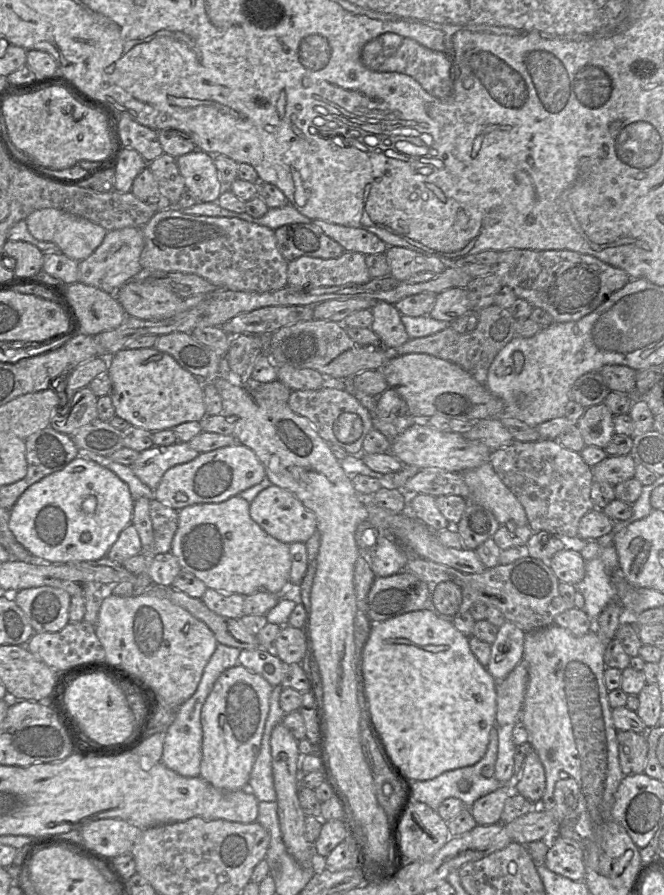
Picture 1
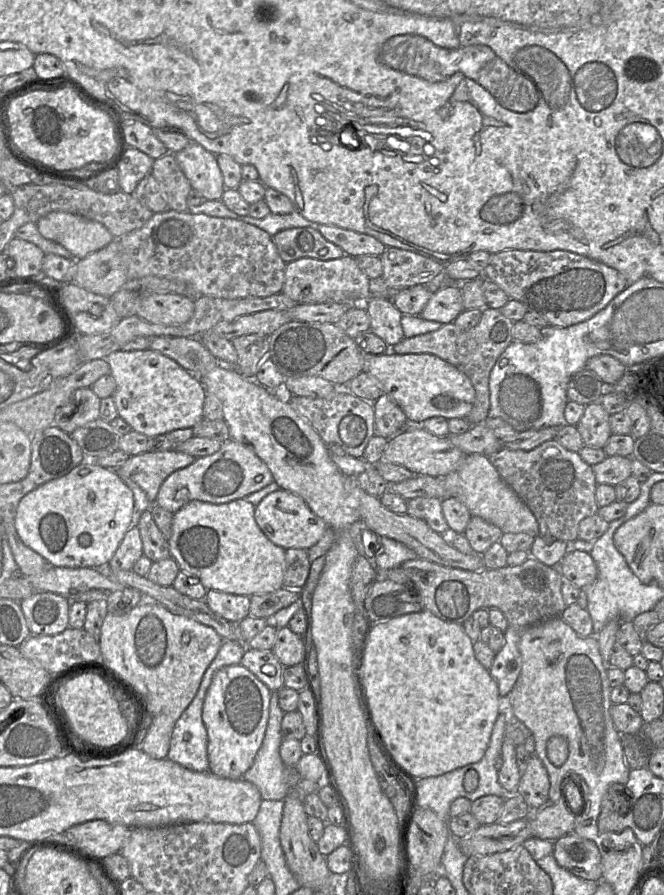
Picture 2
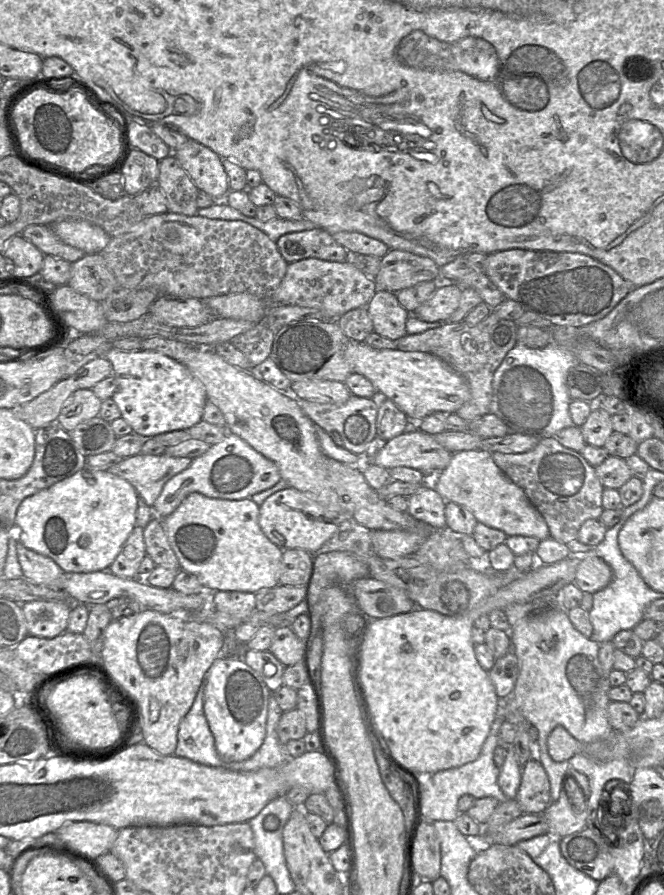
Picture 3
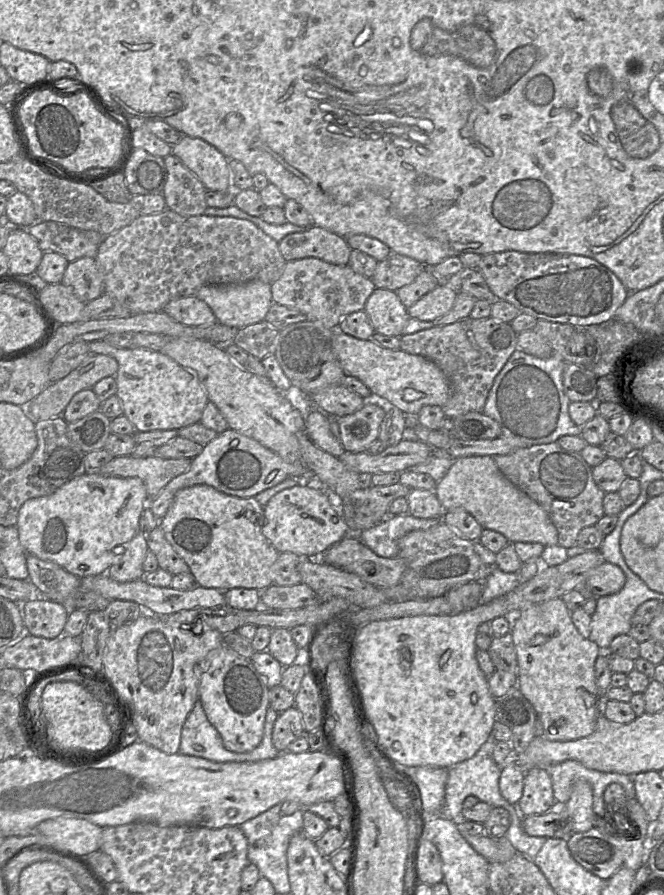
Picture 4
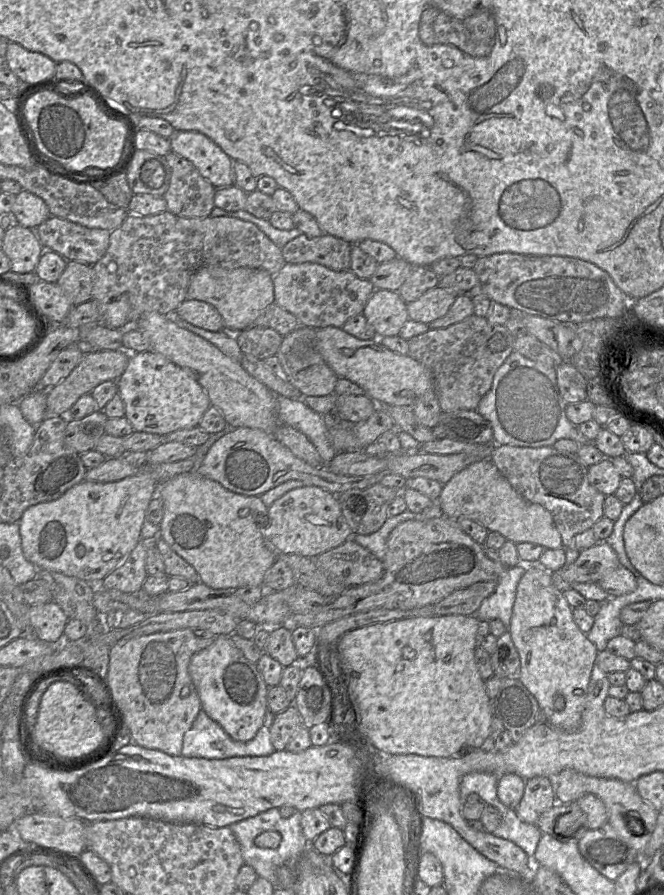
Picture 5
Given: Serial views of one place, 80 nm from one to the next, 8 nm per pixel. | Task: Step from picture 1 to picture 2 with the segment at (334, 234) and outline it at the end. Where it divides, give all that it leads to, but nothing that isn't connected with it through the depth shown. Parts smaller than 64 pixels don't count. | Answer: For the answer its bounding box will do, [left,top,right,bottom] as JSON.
[314,223,386,258]

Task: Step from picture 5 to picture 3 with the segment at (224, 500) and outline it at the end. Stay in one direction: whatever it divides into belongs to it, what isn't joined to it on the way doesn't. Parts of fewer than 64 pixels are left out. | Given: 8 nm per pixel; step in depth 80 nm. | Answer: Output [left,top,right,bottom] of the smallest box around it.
[161,492,283,594]

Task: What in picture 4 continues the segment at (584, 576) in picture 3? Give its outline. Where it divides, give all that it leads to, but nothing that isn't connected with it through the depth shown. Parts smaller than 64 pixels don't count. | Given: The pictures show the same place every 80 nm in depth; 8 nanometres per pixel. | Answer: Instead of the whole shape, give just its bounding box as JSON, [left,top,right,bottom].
[584,561,626,598]

